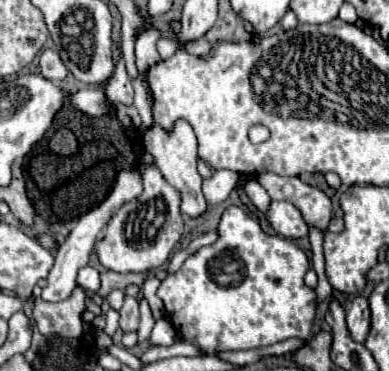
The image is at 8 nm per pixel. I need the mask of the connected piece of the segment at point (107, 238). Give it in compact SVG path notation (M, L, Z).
M156 166L146 168L142 182L144 182L144 192L114 212L114 216L106 226L104 240L98 242L98 250L96 250L98 258L102 266L106 266L108 270L122 274L156 270L170 260L170 254L182 236L184 220L180 214L182 198L178 198L178 190L174 190L162 178Z

